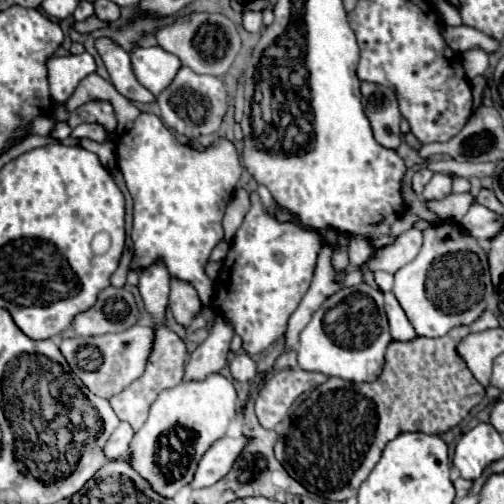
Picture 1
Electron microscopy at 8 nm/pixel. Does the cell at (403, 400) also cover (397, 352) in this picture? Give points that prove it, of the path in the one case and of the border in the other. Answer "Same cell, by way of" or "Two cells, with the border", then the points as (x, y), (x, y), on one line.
Same cell, by way of (401, 376)

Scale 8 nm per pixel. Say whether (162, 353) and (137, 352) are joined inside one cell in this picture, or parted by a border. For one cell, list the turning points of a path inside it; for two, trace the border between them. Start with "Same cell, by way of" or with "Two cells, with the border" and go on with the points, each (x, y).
Two cells, with the border (124, 390), (135, 380), (138, 380), (143, 375), (143, 372), (145, 372), (149, 356), (151, 356), (154, 348), (156, 326)

